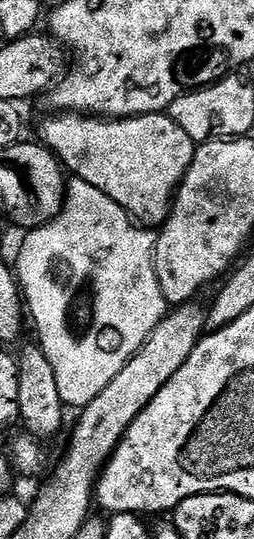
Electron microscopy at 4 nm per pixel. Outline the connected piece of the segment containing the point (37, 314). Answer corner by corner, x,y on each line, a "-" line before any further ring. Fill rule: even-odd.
77,178
71,179
67,183
66,203
62,205
62,212
58,217
44,226
29,229
25,235
26,237
23,238
22,245
18,248
16,275
24,297
25,307
28,309
29,319
30,316
34,319
34,328
38,331
36,343
38,347
44,350
44,354
52,366
52,371
56,374
56,387
60,389
60,398
63,405
67,409
81,410
88,406
88,402
92,402
92,398
96,398
96,394
100,394
104,390
104,386
108,386
108,382
112,382
112,378
116,378
116,374
120,374
120,370
124,370
124,366
142,349
148,334
152,334
152,330
156,330
156,326
168,311
168,305
164,294
160,290
160,282
156,278
156,270
154,269
154,241
156,236
153,231
135,224
119,204
112,202
112,198
108,198
108,194
96,190
96,186
92,186
88,182
-
85,280
94,280
94,317
90,320
90,329
77,340
74,337
73,330
70,329
70,307
74,304
74,295
81,290
82,283

